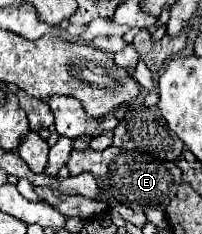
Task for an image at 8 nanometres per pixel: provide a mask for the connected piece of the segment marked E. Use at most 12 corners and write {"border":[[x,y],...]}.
{"border":[[110,145],[74,149],[70,175],[134,211],[164,209],[182,183],[178,161]]}

